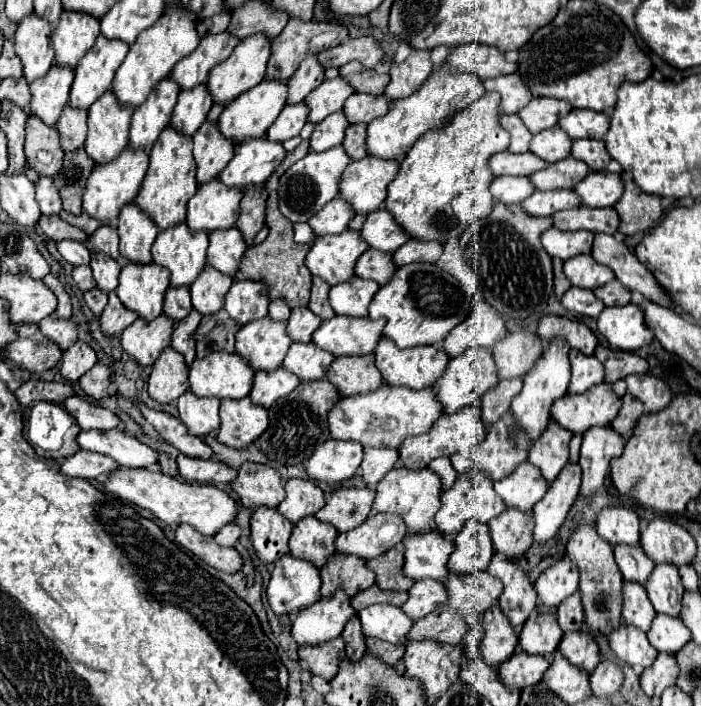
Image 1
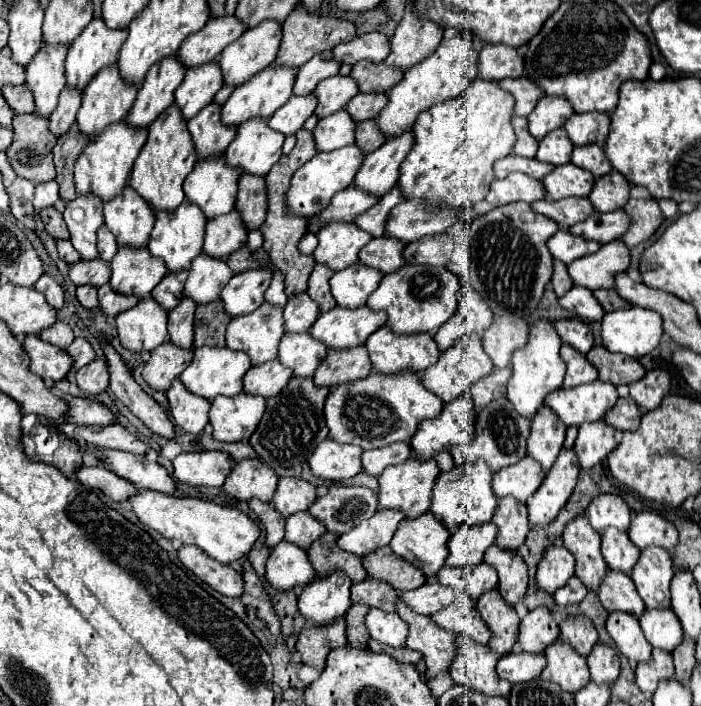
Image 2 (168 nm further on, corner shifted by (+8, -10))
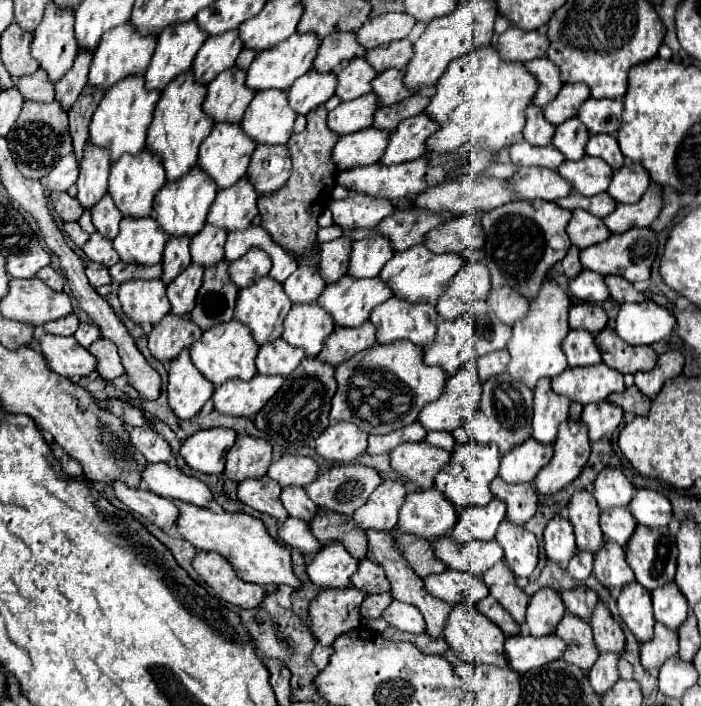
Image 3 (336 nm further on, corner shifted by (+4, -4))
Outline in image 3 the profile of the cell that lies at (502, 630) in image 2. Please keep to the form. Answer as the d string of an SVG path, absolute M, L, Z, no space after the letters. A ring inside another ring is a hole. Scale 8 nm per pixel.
M501 560L499 566L493 566L493 570L487 570L483 582L489 586L489 594L511 614L519 626L523 626L527 596L513 578L509 566L505 566L505 560Z

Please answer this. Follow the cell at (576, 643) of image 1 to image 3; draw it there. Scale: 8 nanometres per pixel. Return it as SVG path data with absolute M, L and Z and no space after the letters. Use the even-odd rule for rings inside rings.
M575 588L575 590L565 590L561 594L563 604L567 608L567 614L573 614L585 622L591 620L593 610L597 606L597 596L595 592L587 590L587 588Z

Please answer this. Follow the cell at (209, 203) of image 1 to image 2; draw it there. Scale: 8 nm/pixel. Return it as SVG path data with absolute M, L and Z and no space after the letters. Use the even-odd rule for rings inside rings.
M209 156L197 160L193 172L185 180L185 198L197 204L207 218L227 214L237 202L237 168L225 164L225 156Z

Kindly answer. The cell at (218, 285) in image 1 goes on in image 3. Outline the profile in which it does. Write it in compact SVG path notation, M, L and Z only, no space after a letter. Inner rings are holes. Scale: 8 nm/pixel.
M205 226L197 238L191 238L191 262L203 268L215 266L225 258L225 230L217 230L215 226Z

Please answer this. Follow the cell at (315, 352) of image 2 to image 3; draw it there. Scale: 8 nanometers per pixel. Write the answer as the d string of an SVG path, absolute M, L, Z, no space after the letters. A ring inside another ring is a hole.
M317 302L311 306L293 306L285 318L283 340L295 348L303 348L307 358L317 358L333 330L333 320L317 306Z

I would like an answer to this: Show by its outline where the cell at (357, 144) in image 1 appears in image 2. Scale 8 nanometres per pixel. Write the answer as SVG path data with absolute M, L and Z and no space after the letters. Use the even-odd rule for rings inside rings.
M367 120L367 122L359 122L357 130L355 130L355 144L369 154L369 150L373 152L375 148L379 148L385 142L385 134L377 128L377 120Z

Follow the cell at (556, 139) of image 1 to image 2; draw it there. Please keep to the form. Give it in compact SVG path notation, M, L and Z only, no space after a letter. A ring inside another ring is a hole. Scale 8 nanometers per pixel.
M563 128L549 132L541 142L539 142L539 150L537 150L537 160L543 162L551 162L555 166L565 164L571 160L571 152L573 152L573 142L569 140L567 132Z

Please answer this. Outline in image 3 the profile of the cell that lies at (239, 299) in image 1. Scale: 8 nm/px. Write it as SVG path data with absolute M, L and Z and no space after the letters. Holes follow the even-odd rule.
M249 250L245 256L241 256L235 262L229 262L229 276L231 282L243 290L251 284L255 284L259 278L267 276L271 270L271 260L263 250Z

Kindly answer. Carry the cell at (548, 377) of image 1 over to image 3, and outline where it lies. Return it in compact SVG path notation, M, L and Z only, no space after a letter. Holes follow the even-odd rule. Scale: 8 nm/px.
M543 282L537 298L529 306L529 314L525 316L525 320L513 326L513 336L507 344L507 350L511 354L509 374L517 382L523 382L527 388L533 390L539 378L543 376L551 378L555 374L561 374L567 368L567 358L561 350L561 344L569 332L567 312L569 312L569 300L565 292L555 282Z

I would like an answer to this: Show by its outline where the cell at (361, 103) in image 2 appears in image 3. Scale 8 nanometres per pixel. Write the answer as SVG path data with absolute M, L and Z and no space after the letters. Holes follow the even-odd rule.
M395 68L385 70L381 76L375 76L371 80L371 92L377 96L379 106L391 106L411 96L411 92L403 88L403 72Z

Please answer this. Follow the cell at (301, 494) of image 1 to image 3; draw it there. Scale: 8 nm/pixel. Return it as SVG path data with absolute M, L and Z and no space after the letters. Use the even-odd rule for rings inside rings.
M285 456L269 466L267 476L271 480L275 480L281 488L289 488L289 486L305 488L307 484L317 480L317 470L319 468L317 468L315 460L311 460L311 458Z

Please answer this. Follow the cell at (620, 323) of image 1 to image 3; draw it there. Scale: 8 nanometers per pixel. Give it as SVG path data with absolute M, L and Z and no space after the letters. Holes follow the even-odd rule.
M645 300L641 304L623 304L619 308L615 332L631 346L649 346L669 336L673 326L675 318L669 310Z

